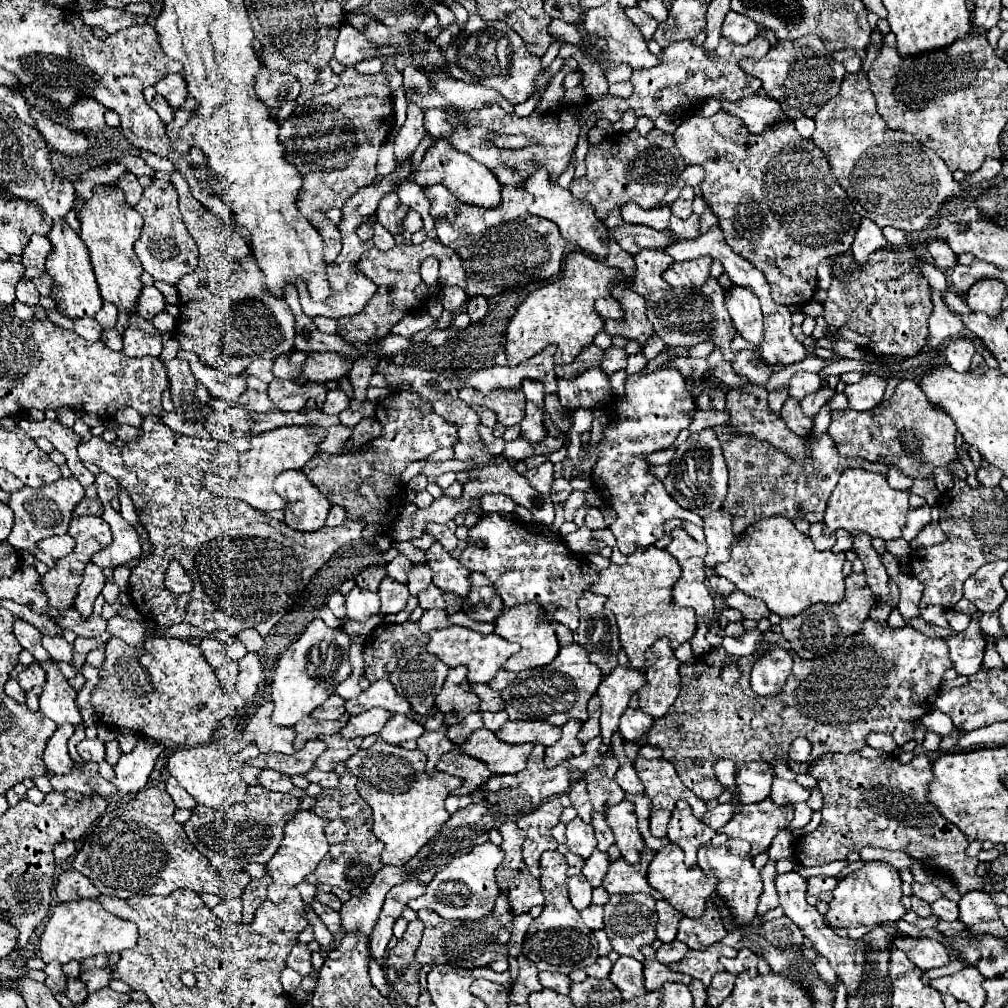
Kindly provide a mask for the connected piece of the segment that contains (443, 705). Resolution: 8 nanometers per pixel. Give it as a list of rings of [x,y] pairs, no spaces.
[[[455,667],[449,671],[445,685],[435,699],[435,707],[447,715],[447,725],[457,725],[469,713],[479,711],[479,697],[471,693],[467,685],[467,667]]]

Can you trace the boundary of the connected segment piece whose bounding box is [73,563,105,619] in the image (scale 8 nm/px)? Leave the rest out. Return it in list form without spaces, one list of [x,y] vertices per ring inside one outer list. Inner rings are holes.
[[[87,563],[85,575],[83,575],[83,583],[79,585],[77,599],[75,599],[75,603],[73,603],[75,611],[79,611],[79,615],[81,615],[83,619],[89,619],[89,615],[93,613],[93,603],[95,603],[97,595],[101,593],[103,585],[105,585],[103,569],[95,567],[93,563]]]

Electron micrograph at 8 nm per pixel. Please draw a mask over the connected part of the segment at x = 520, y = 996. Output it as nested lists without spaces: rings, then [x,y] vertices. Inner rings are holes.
[[[519,957],[519,975],[517,979],[509,985],[509,997],[511,1003],[527,1003],[525,997],[543,989],[543,985],[539,983],[539,969],[535,967],[535,963],[531,963],[527,957]]]

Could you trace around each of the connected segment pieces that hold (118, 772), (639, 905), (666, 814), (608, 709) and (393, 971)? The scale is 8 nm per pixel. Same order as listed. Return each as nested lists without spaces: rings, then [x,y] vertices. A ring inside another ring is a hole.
[[[141,737],[137,747],[121,755],[119,763],[115,765],[115,775],[109,779],[121,793],[137,793],[147,785],[147,779],[153,771],[155,759],[163,751],[163,745],[159,741]]]
[[[627,893],[627,895],[611,895],[605,903],[605,933],[619,955],[633,957],[643,961],[639,951],[641,945],[651,945],[655,941],[655,925],[657,925],[657,911],[655,899],[645,893]]]
[[[637,757],[635,769],[645,785],[647,797],[653,801],[651,833],[655,837],[667,835],[667,823],[679,799],[685,799],[691,805],[695,817],[703,819],[703,815],[707,813],[705,801],[701,801],[693,791],[687,791],[687,787],[683,787],[675,767],[671,767],[669,761]]]
[[[617,667],[611,675],[607,675],[597,693],[601,697],[601,737],[603,737],[603,747],[609,749],[611,745],[611,735],[619,727],[619,717],[623,711],[629,707],[629,699],[633,693],[637,693],[645,683],[645,675],[637,669],[627,669],[627,667]]]
[[[419,919],[411,921],[397,947],[387,955],[387,981],[389,985],[411,1005],[417,1005],[419,999],[419,971],[415,963],[415,951],[419,947],[423,933],[423,923]]]

